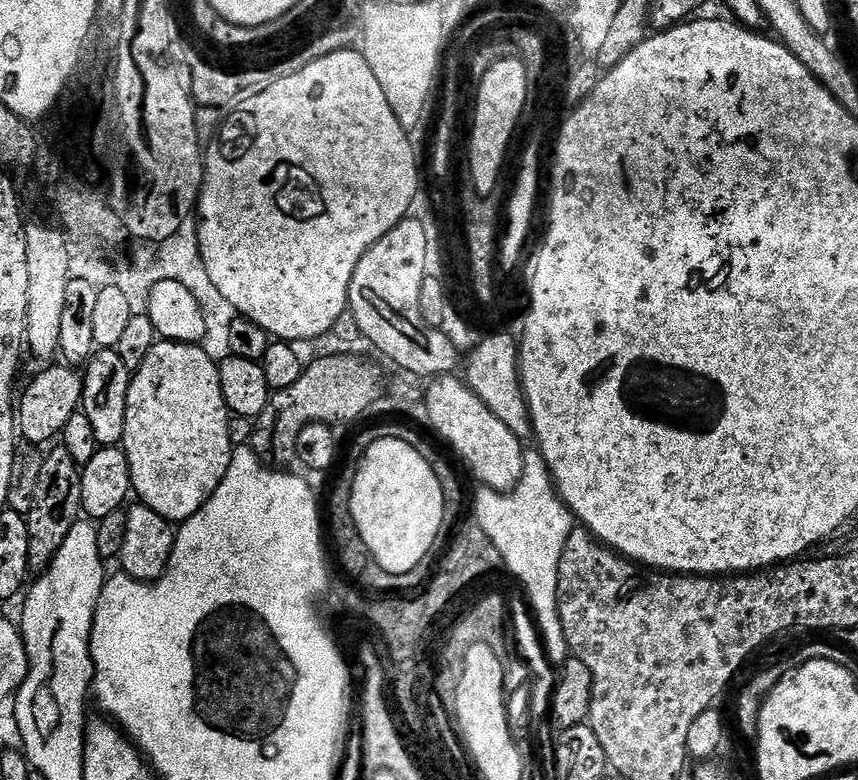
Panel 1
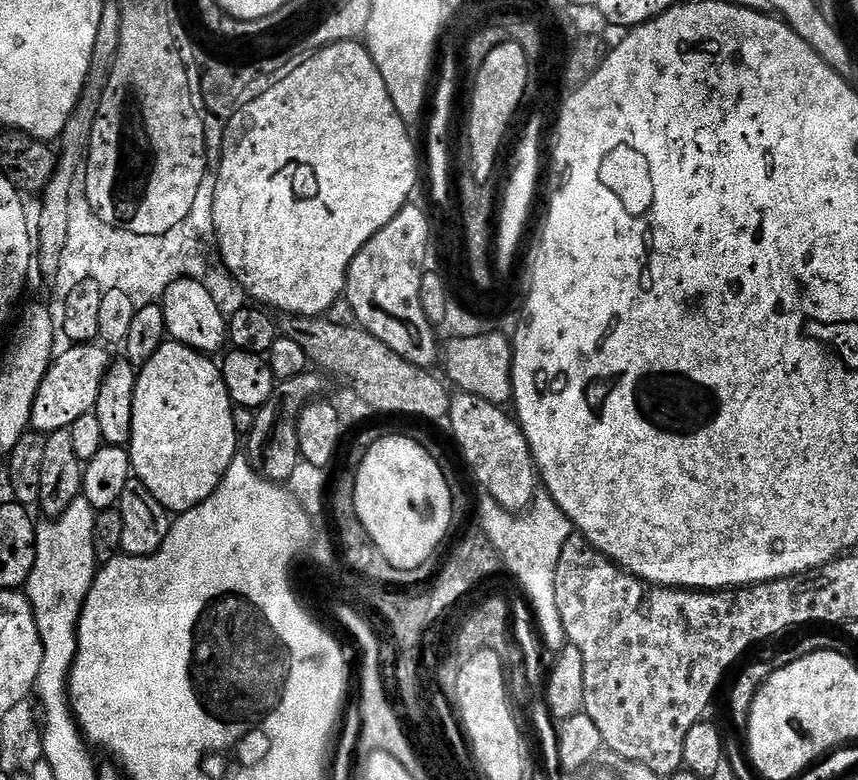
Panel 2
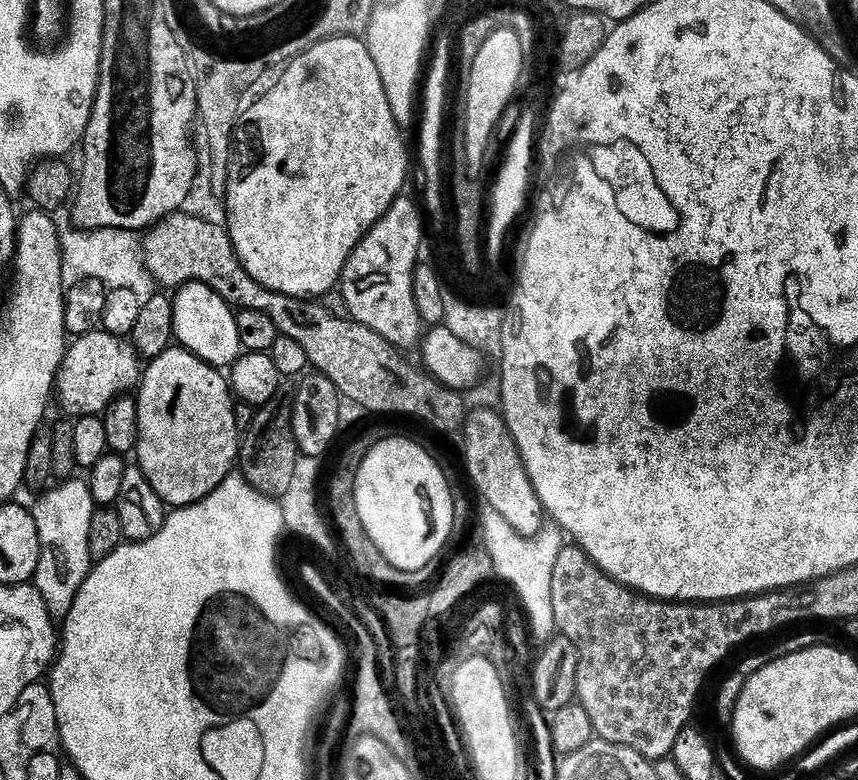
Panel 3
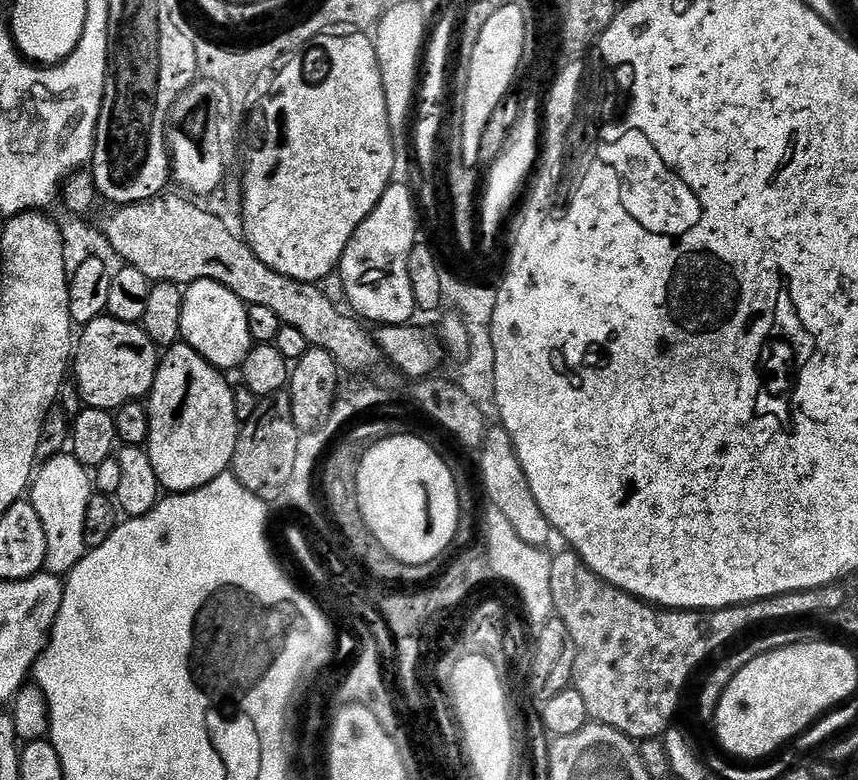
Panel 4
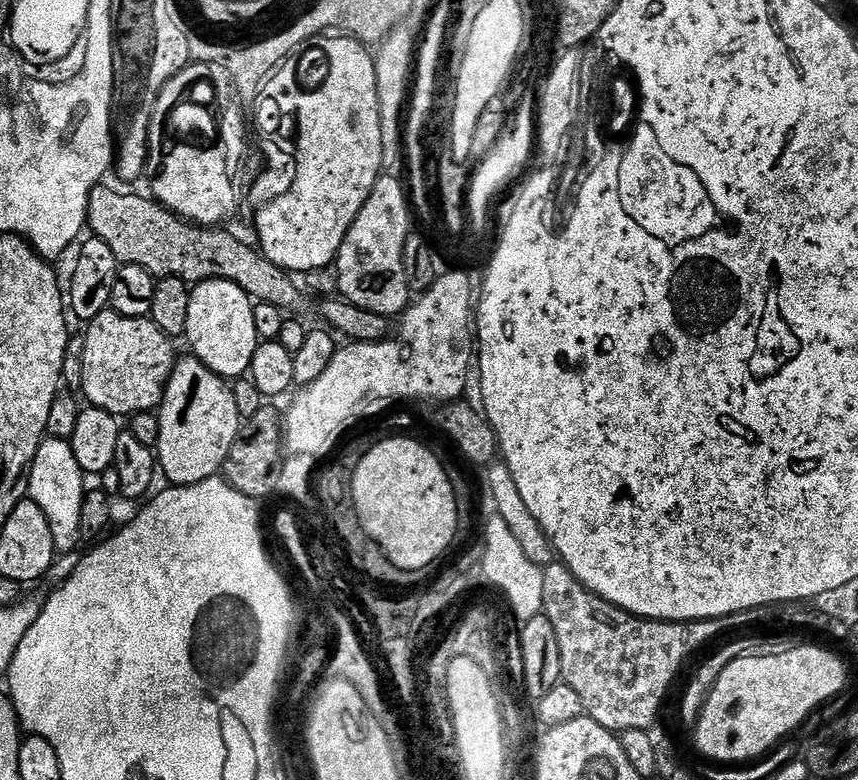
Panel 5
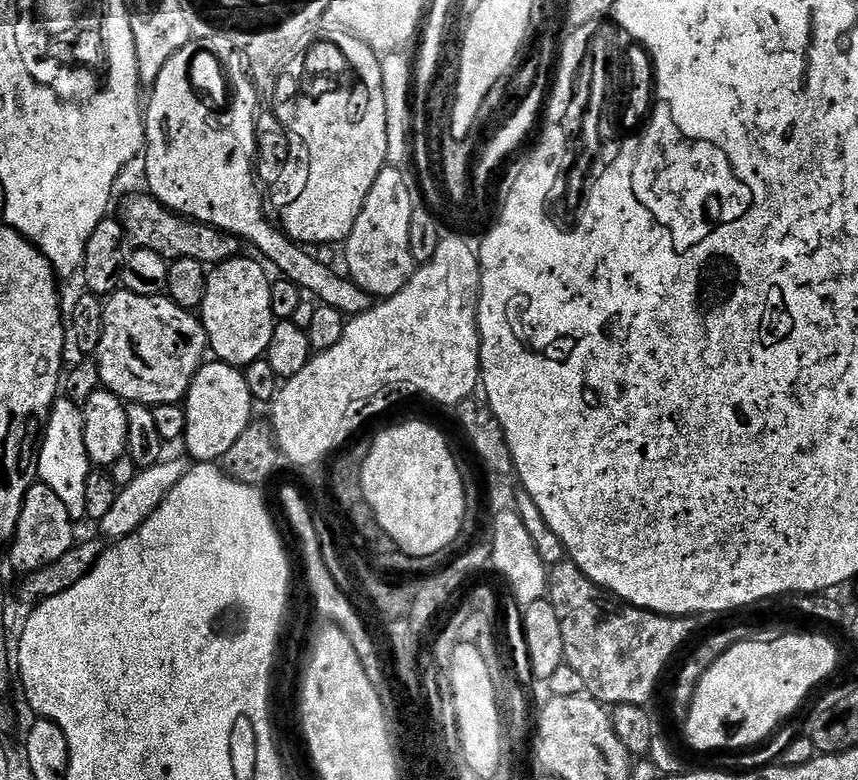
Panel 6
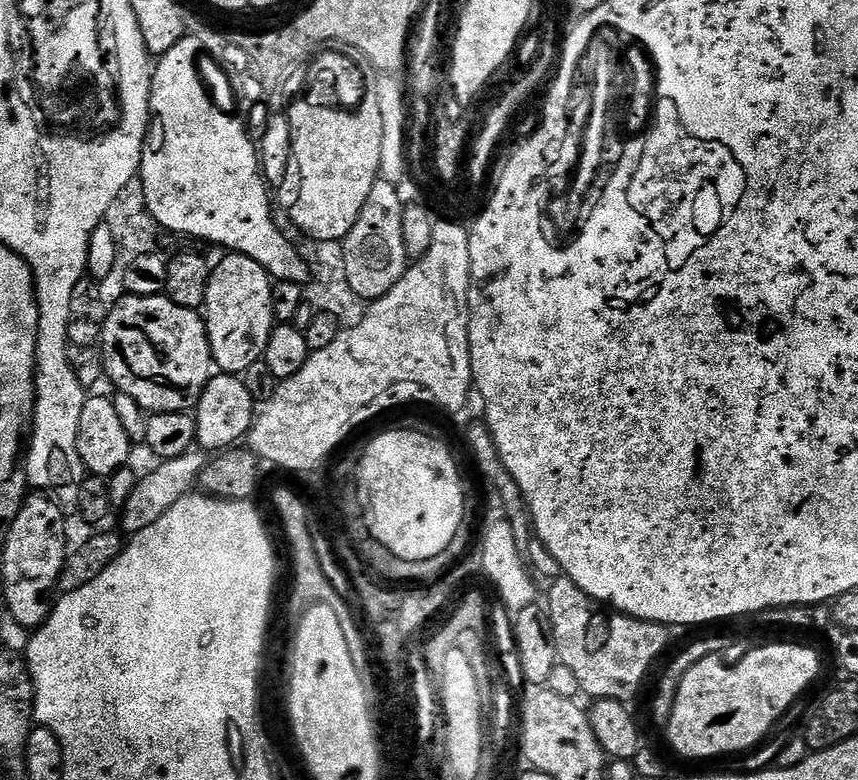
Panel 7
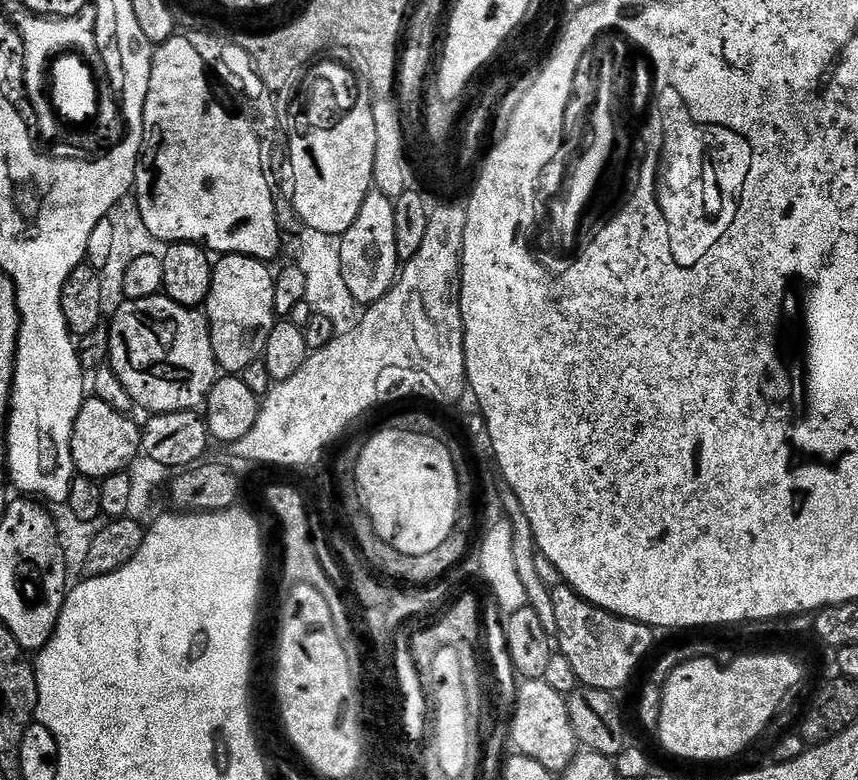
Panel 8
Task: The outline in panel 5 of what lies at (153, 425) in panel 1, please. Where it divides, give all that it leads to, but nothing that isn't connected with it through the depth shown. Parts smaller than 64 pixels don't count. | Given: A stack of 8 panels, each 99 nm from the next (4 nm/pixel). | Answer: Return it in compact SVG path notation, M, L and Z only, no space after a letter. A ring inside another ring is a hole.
M191 354L181 355L172 368L172 377L164 388L164 398L160 402L158 415L160 418L160 437L154 449L158 457L158 468L172 486L197 484L203 480L211 480L223 469L228 461L230 450L236 446L240 437L242 421L238 406L235 405L233 389L221 377L215 376L201 360Z

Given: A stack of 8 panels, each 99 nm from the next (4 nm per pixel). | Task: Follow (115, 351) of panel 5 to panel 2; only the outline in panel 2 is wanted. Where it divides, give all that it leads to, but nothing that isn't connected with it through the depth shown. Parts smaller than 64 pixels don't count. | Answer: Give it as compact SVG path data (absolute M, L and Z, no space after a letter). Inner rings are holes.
M99 343L72 344L64 353L53 359L52 365L46 370L46 378L42 378L42 386L38 386L38 398L34 398L34 410L32 411L31 431L41 434L49 434L63 428L71 428L78 418L82 418L88 412L95 409L98 402L98 390L102 390L102 378L108 373L110 363L109 349Z

